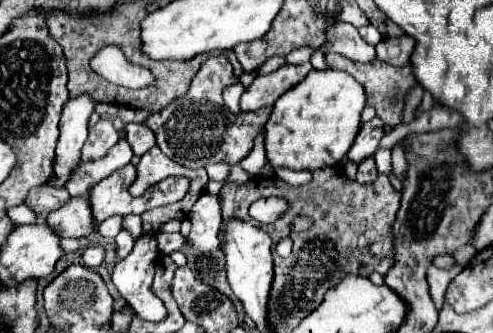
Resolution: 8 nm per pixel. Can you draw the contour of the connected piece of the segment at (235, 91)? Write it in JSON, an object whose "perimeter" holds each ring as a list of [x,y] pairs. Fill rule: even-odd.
{"perimeter":[[[238,82],[238,84],[234,84],[234,86],[230,86],[230,88],[226,88],[226,92],[224,92],[224,102],[226,102],[226,106],[236,114],[236,112],[240,112],[240,94],[244,92],[244,86]]]}

